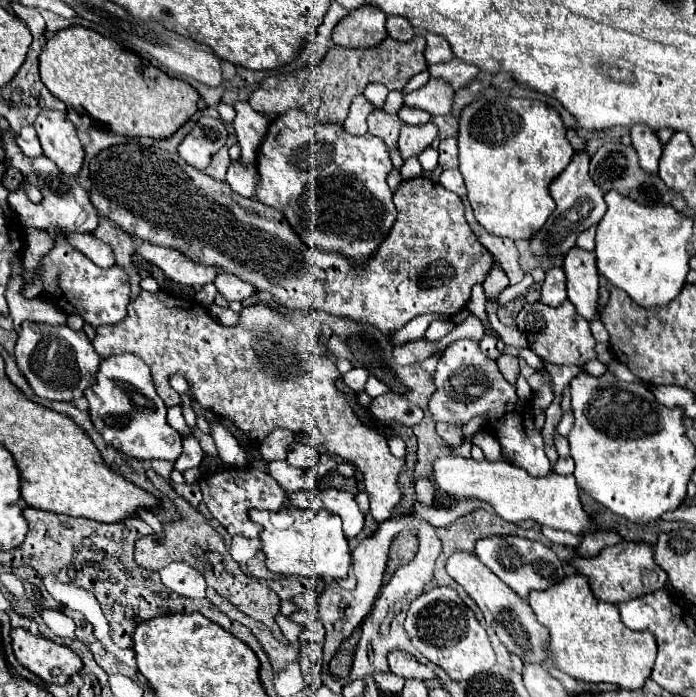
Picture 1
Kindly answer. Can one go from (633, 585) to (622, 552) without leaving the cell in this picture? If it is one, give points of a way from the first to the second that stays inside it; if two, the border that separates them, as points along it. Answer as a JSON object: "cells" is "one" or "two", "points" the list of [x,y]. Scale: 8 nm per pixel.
{"cells":"one","points":[[637,579]]}

